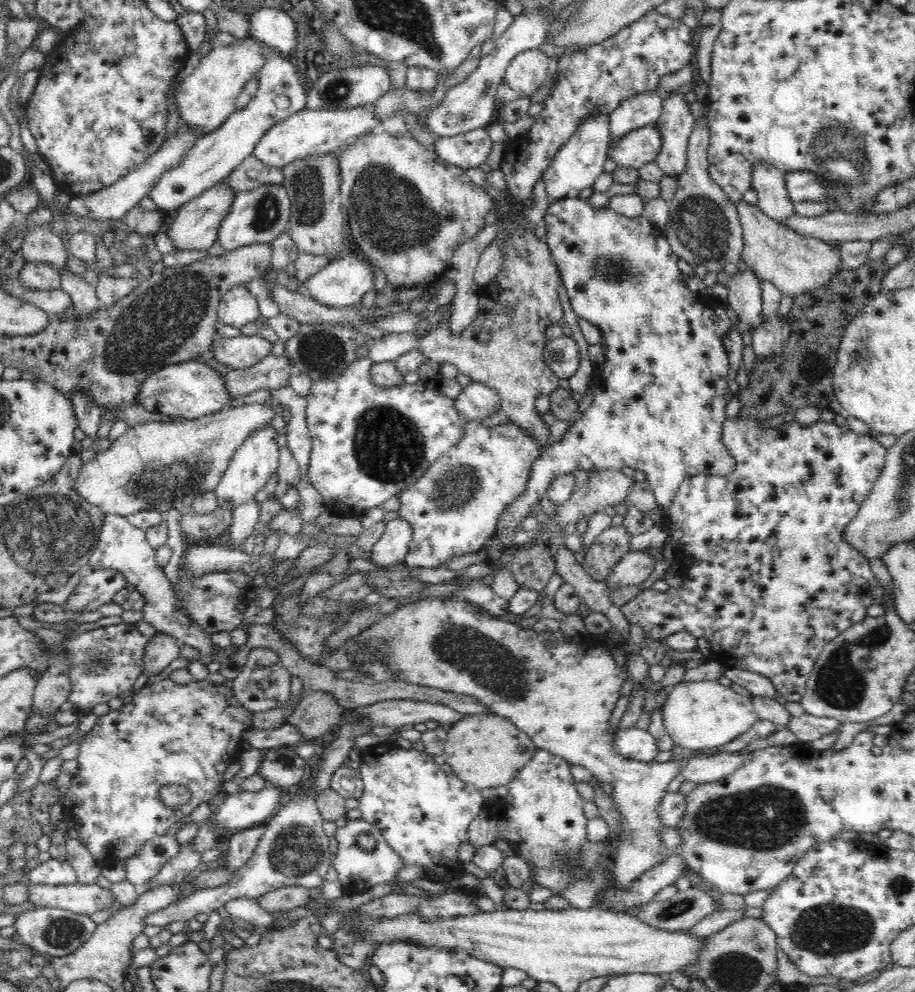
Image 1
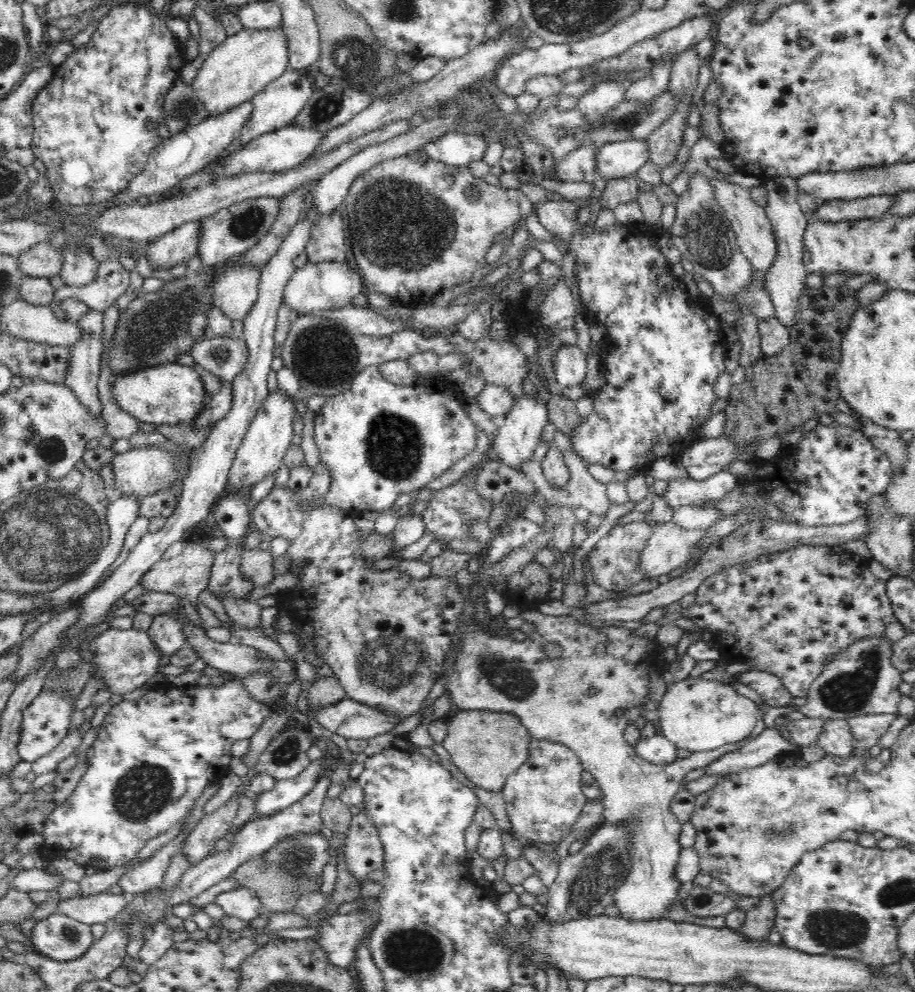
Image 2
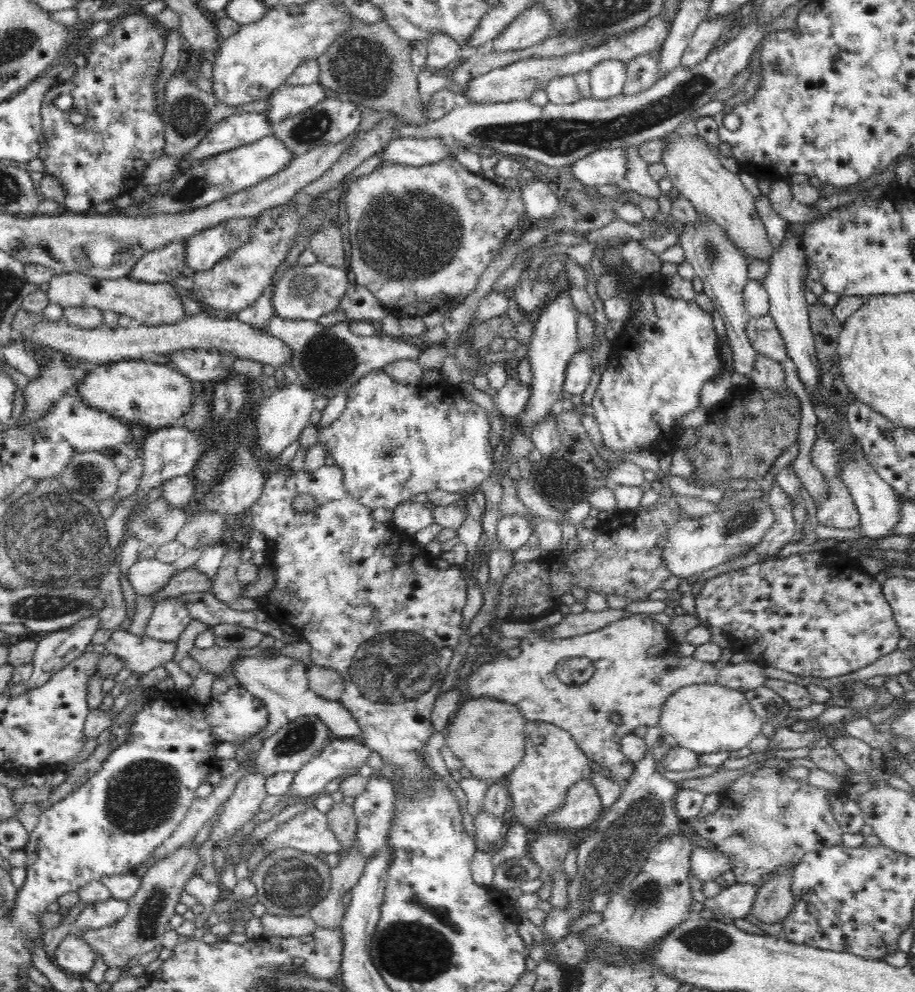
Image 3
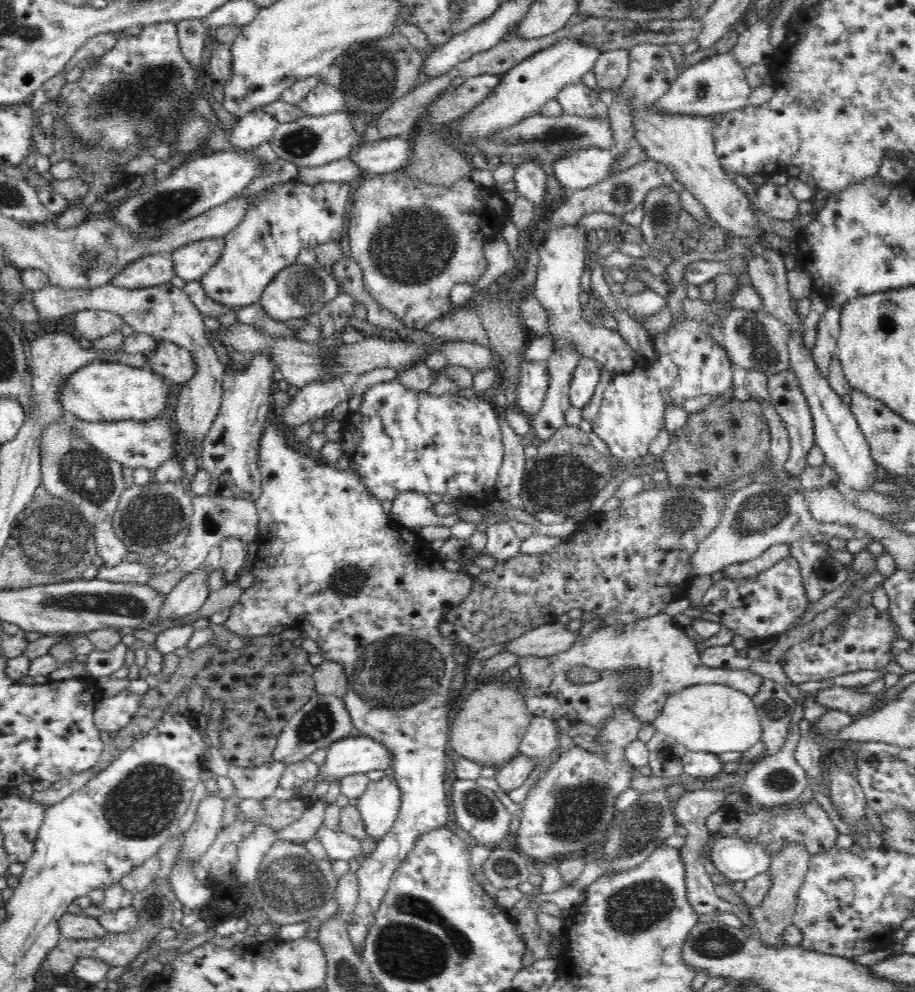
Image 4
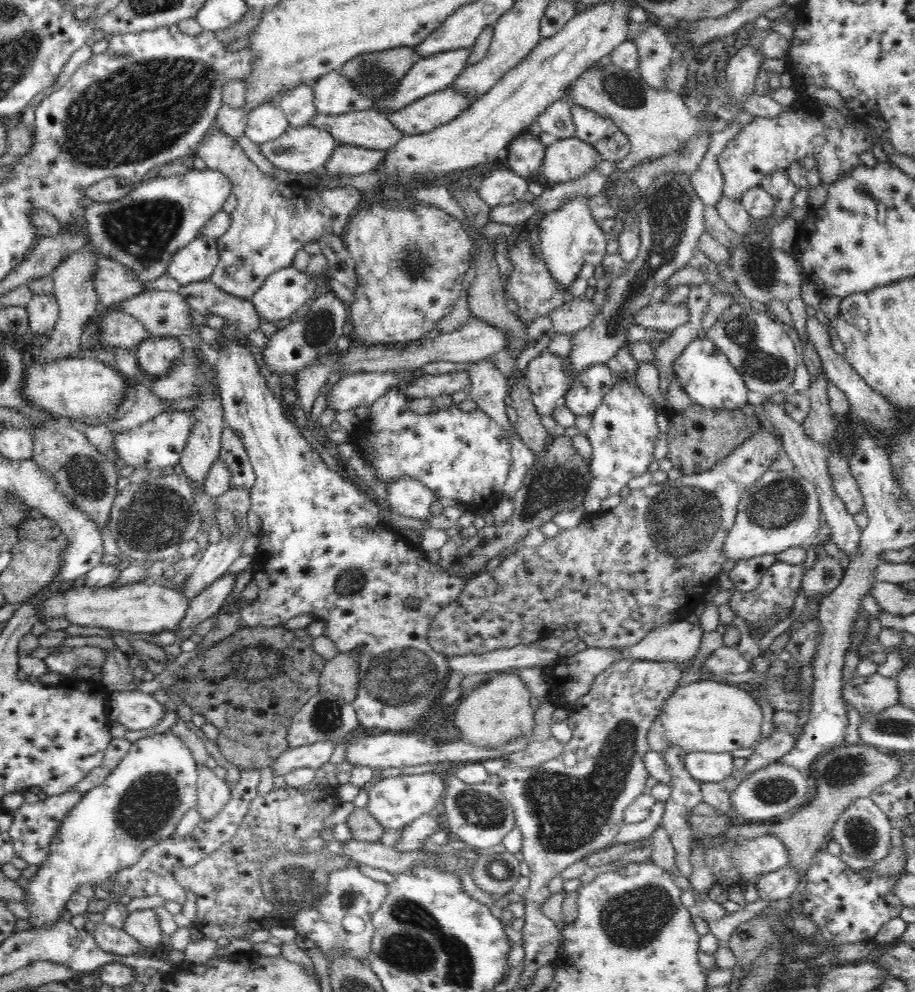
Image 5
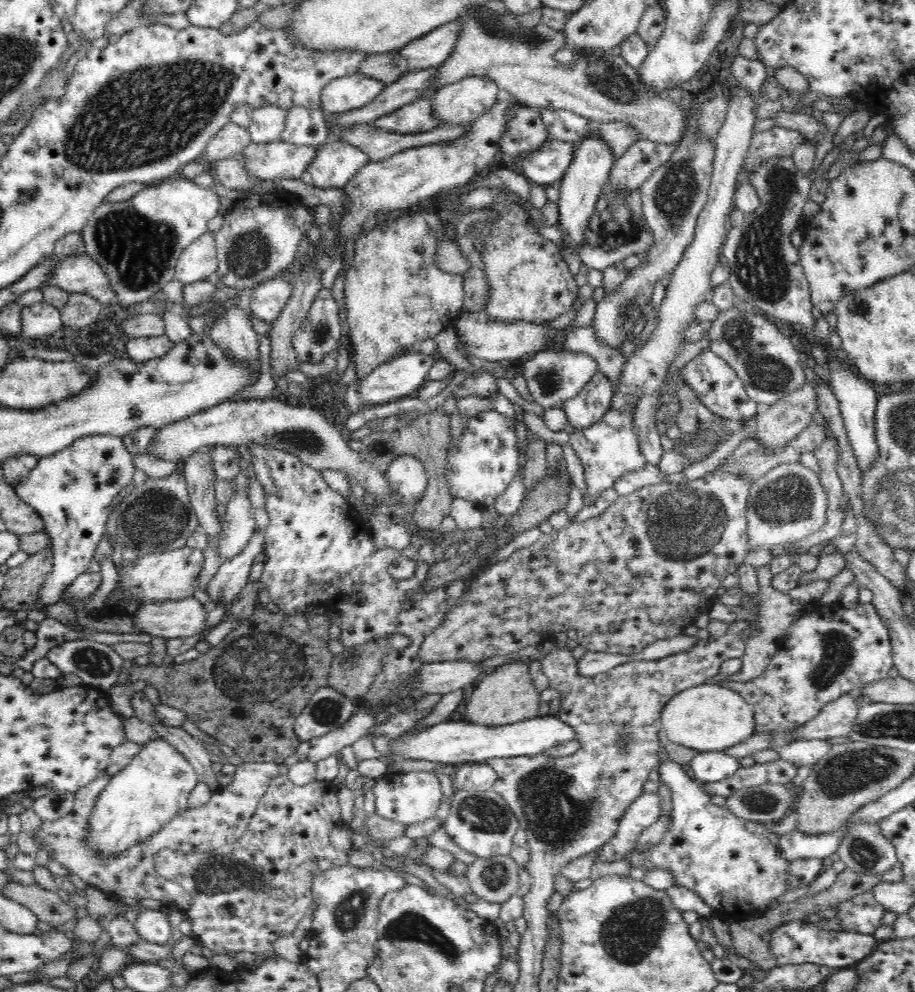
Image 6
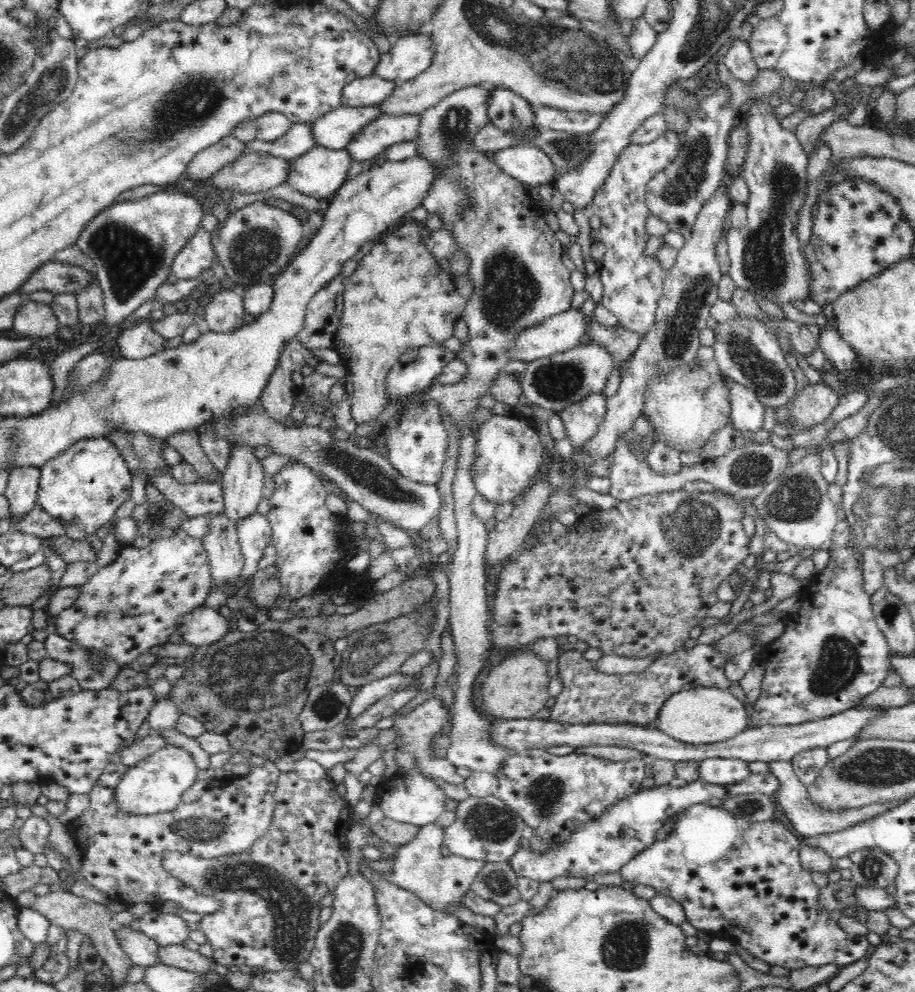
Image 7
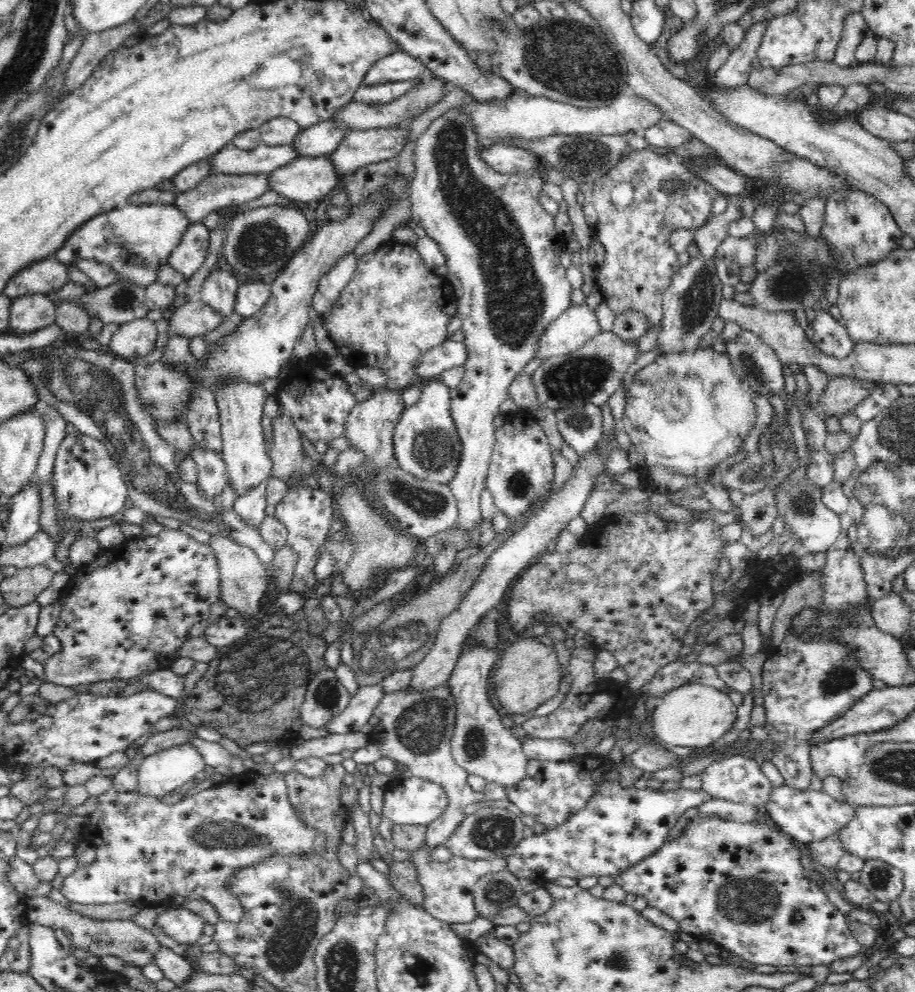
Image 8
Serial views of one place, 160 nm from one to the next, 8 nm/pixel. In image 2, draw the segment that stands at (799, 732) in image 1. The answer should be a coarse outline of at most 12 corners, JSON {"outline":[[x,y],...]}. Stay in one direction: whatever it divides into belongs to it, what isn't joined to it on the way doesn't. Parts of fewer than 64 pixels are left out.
{"outline":[[826,720],[817,746],[846,762],[855,754],[846,720]]}

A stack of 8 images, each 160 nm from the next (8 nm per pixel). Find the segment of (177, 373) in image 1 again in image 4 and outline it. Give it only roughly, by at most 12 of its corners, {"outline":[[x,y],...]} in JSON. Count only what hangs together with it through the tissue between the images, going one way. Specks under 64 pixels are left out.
{"outline":[[86,364],[60,386],[66,416],[147,421],[168,384],[126,364]]}

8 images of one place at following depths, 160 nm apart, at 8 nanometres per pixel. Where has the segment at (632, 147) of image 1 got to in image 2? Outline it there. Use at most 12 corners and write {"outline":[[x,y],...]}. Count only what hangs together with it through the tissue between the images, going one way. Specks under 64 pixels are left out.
{"outline":[[630,138],[600,146],[598,177],[637,175],[648,161],[647,141]]}

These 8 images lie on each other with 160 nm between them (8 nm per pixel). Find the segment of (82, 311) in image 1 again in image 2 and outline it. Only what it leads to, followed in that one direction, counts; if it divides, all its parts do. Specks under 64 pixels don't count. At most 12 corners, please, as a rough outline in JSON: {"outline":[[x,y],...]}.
{"outline":[[102,312],[78,320],[80,340],[70,348],[65,385],[96,417],[99,399]]}

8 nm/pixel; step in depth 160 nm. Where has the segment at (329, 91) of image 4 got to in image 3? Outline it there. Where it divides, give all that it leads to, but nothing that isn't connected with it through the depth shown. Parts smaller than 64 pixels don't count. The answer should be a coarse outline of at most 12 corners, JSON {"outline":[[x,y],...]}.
{"outline":[[318,82],[285,86],[268,99],[268,127],[327,98]]}

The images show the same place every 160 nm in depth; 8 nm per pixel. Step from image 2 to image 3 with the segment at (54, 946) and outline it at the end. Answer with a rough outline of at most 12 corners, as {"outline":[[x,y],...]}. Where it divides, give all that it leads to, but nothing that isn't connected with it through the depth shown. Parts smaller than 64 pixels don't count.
{"outline":[[74,928],[52,958],[73,976],[88,975],[94,953]]}

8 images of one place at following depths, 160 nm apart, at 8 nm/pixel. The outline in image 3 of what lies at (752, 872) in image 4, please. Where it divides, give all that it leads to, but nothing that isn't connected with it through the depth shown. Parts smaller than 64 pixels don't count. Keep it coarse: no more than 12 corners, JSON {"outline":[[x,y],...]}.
{"outline":[[695,848],[690,877],[716,880],[732,872],[730,858],[715,848]]}

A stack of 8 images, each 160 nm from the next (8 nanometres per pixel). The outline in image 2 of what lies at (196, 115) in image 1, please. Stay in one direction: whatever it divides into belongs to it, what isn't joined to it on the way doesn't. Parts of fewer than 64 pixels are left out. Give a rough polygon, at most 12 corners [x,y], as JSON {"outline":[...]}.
{"outline":[[283,28],[228,35],[192,82],[209,115],[288,68]]}

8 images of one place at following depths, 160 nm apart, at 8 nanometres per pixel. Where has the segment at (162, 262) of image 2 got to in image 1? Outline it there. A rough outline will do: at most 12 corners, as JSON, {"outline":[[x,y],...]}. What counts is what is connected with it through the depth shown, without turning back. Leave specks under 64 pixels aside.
{"outline":[[220,180],[178,208],[167,238],[203,255],[238,194]]}

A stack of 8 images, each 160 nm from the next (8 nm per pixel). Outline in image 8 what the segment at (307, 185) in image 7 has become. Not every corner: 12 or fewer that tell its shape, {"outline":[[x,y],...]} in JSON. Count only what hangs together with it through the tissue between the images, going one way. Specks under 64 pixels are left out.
{"outline":[[328,155],[296,157],[268,190],[320,202],[340,183]]}

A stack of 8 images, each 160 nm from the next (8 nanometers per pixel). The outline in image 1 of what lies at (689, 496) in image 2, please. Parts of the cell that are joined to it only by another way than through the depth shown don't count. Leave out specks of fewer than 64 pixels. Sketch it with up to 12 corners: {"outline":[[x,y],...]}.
{"outline":[[576,195],[547,246],[606,355],[531,464],[557,474],[642,470],[668,511],[728,476],[722,338],[662,230]]}

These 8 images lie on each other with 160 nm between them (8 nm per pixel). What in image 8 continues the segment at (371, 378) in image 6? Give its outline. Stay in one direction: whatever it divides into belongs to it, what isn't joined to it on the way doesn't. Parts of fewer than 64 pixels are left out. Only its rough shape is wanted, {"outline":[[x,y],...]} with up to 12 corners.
{"outline":[[448,338],[417,361],[417,384],[468,359],[464,341]]}

